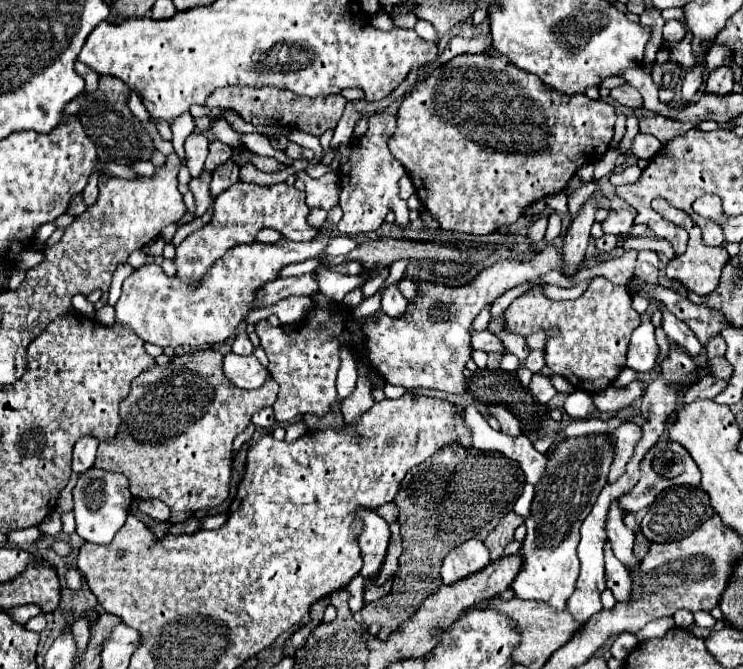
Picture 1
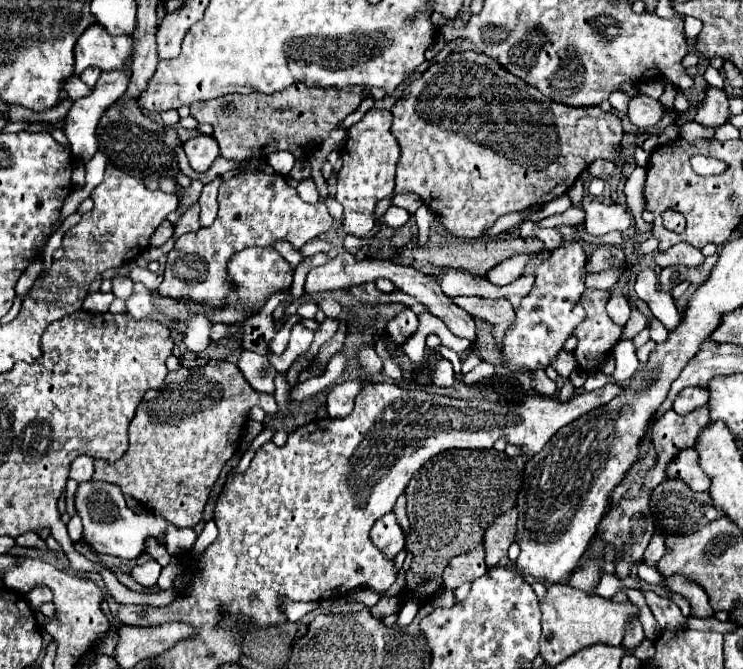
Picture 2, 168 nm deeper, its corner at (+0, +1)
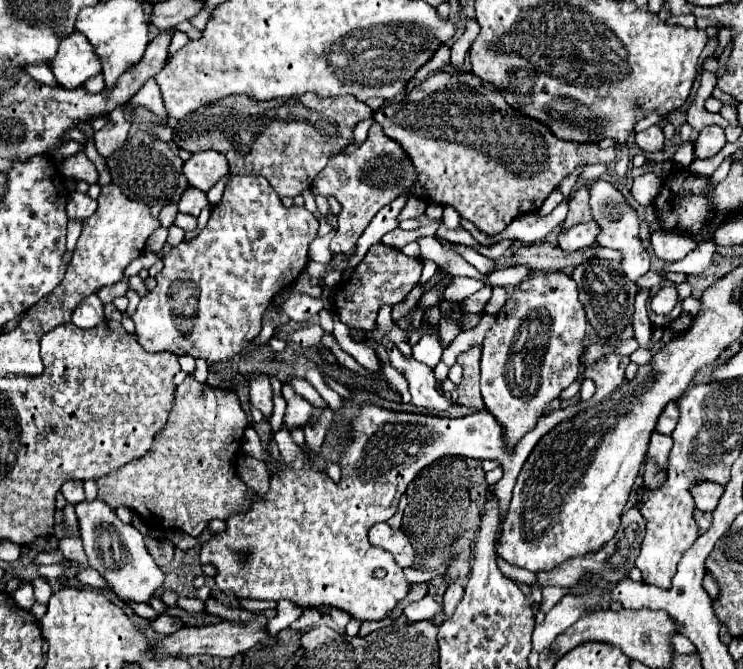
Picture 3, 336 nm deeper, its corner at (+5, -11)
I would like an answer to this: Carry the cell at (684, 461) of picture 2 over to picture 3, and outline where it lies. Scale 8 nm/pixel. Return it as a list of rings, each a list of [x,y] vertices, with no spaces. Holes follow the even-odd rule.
[[[706,480],[690,486],[690,494],[696,500],[696,508],[702,512],[712,512],[716,508],[722,492],[724,492],[724,488],[720,484],[706,482]]]

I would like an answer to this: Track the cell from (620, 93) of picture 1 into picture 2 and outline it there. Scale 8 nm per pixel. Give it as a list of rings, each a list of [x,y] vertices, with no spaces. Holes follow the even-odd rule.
[[[633,96],[627,114],[637,128],[649,130],[665,116],[665,110],[659,100],[653,100],[649,96]]]

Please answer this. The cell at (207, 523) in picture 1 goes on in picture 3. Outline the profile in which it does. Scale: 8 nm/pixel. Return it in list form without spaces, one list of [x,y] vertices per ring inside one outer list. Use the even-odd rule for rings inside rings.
[[[102,500],[76,504],[76,516],[80,522],[80,538],[84,542],[88,564],[108,580],[108,586],[122,600],[148,602],[158,590],[162,590],[162,570],[156,566],[146,548],[146,538],[154,540],[152,530],[142,534],[138,528],[124,524],[116,516],[114,508],[106,506]]]

